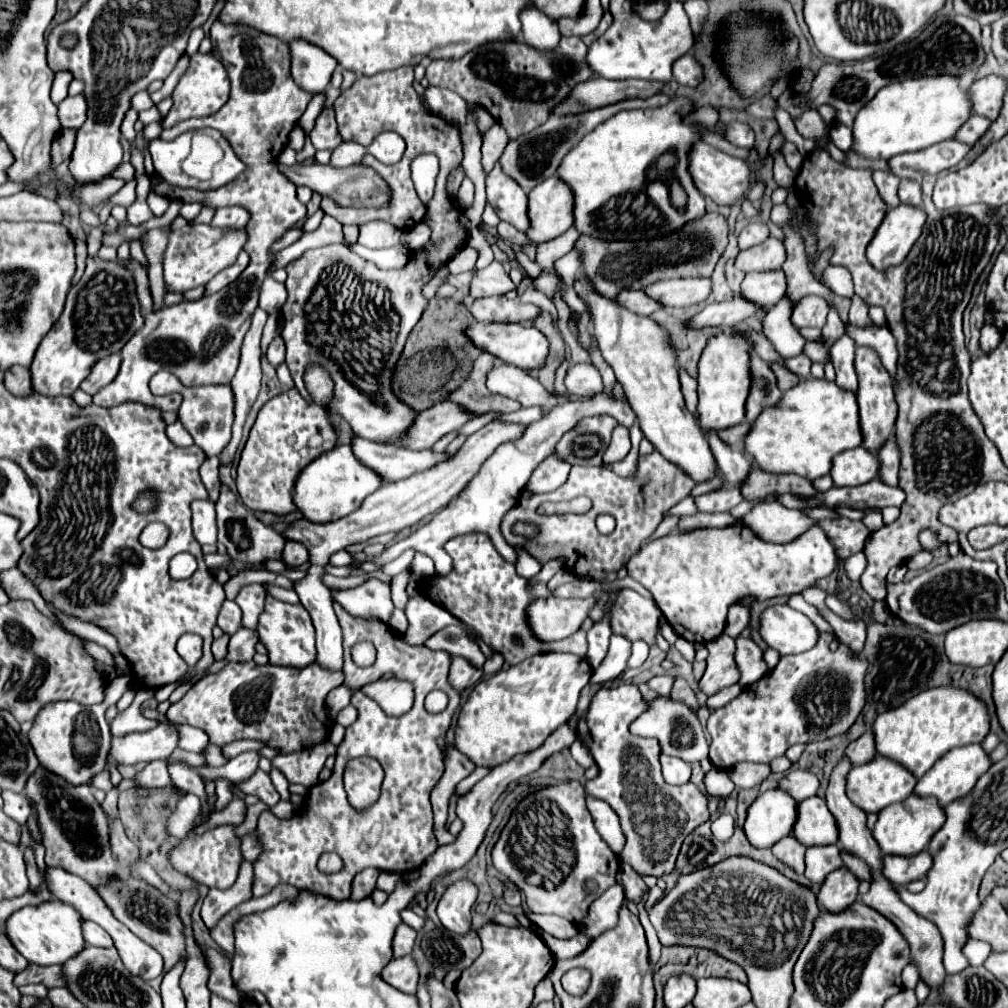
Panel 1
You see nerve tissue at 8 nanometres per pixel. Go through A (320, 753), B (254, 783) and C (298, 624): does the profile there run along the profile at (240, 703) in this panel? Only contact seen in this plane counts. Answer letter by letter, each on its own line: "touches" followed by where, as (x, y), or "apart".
A: touches (304, 748)
B: apart
C: touches (291, 666)

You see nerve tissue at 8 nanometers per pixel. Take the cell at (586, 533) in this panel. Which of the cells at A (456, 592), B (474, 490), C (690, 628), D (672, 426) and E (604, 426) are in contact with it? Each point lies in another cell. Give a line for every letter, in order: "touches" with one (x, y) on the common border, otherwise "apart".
A: touches (588, 580)
B: touches (502, 521)
C: touches (635, 552)
D: touches (676, 466)
E: touches (586, 465)

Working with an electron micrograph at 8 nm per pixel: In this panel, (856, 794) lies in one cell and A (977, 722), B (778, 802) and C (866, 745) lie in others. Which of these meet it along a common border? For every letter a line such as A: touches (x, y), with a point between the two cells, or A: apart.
A: touches (898, 764)
B: apart
C: touches (864, 763)

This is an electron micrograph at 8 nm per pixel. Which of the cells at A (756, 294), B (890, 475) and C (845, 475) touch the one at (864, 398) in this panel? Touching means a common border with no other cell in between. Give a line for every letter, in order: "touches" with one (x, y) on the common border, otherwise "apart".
A: apart
B: touches (884, 443)
C: touches (868, 450)

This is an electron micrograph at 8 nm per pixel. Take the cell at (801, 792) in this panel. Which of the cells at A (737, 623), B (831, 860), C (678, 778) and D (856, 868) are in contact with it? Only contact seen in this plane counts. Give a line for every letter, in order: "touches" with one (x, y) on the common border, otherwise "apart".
A: apart
B: apart
C: apart
D: apart

